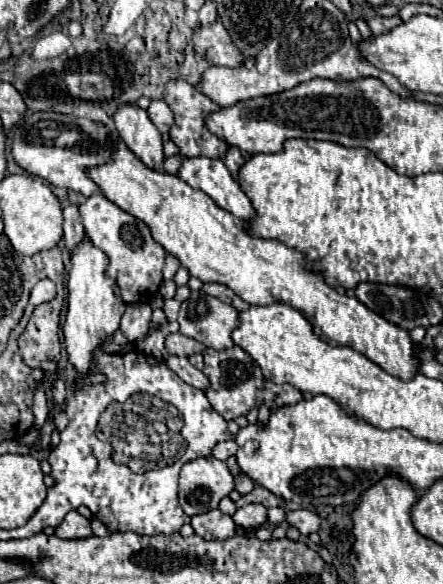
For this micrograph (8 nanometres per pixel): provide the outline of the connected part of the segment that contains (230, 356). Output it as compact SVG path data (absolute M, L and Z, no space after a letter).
M231 347L227 351L215 351L215 349L205 349L203 353L205 367L203 373L209 379L209 389L205 391L211 407L225 419L231 421L239 415L247 415L247 411L255 405L267 403L269 409L281 407L281 405L291 405L303 399L301 391L295 389L293 385L267 385L259 365L241 349L241 347Z

